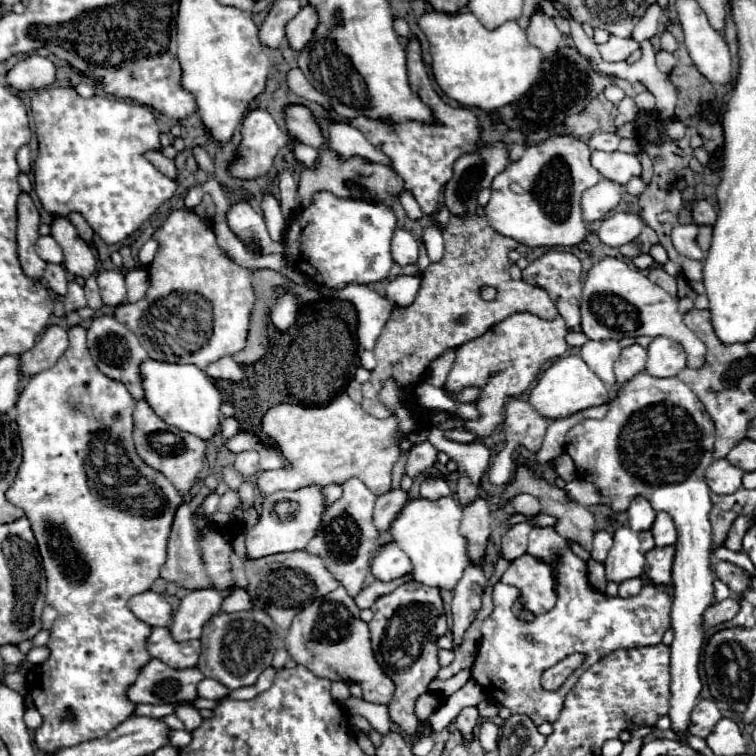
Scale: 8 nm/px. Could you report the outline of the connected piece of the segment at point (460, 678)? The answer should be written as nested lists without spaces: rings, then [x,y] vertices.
[[[463,670],[463,672],[459,672],[457,676],[453,676],[453,678],[449,678],[449,680],[439,680],[439,678],[435,678],[435,680],[429,684],[429,692],[439,694],[441,698],[449,698],[453,692],[457,692],[457,690],[467,682],[467,678],[469,678],[469,670]]]

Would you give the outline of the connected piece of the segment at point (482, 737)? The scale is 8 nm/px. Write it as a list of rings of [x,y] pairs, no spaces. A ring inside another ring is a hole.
[[[483,722],[480,726],[479,740],[485,752],[492,752],[498,749],[499,727],[493,722]]]

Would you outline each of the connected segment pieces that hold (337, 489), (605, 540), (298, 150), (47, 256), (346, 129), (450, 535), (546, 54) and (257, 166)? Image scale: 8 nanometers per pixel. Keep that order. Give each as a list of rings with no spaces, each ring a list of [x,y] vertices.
[[[337,484],[323,486],[321,492],[323,492],[323,504],[329,506],[329,504],[333,504],[335,500],[339,500],[339,496],[341,496],[341,486],[337,486]]]
[[[601,530],[601,532],[597,532],[595,536],[593,536],[593,550],[591,550],[591,558],[593,560],[597,560],[597,562],[603,562],[605,558],[607,558],[607,552],[609,552],[609,548],[613,546],[613,538],[611,538],[611,534],[607,534],[605,530]]]
[[[295,144],[293,152],[295,152],[295,156],[297,156],[297,160],[301,162],[303,168],[311,168],[311,164],[315,164],[315,156],[319,154],[315,148],[305,146],[305,144]]]
[[[41,236],[37,240],[37,252],[45,262],[53,262],[53,264],[63,262],[63,250],[59,248],[59,244],[51,236]]]
[[[333,122],[329,126],[329,134],[331,134],[329,148],[335,150],[335,152],[339,152],[339,156],[343,156],[343,158],[363,156],[367,160],[391,166],[391,160],[379,148],[375,148],[371,142],[367,142],[365,136],[357,128],[353,128],[349,124]]]
[[[447,496],[443,500],[431,502],[423,498],[409,500],[397,520],[391,524],[389,532],[393,542],[409,556],[413,562],[413,580],[423,582],[427,586],[435,586],[439,590],[453,590],[455,584],[461,580],[463,570],[473,564],[467,556],[467,540],[459,534],[461,522],[461,508],[459,504]]]
[[[533,14],[531,24],[527,28],[529,42],[543,52],[543,58],[551,58],[557,50],[565,46],[563,34],[557,30],[553,18],[545,14]]]
[[[251,110],[243,120],[241,132],[241,156],[233,162],[231,174],[243,180],[267,174],[275,154],[289,142],[289,138],[265,110]]]

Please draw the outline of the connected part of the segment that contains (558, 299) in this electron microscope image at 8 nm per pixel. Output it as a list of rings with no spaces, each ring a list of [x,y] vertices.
[[[551,250],[537,260],[533,260],[525,270],[523,270],[523,280],[531,286],[543,288],[549,298],[555,302],[559,314],[567,322],[569,328],[579,330],[579,296],[581,296],[581,262],[573,252],[567,250]]]

